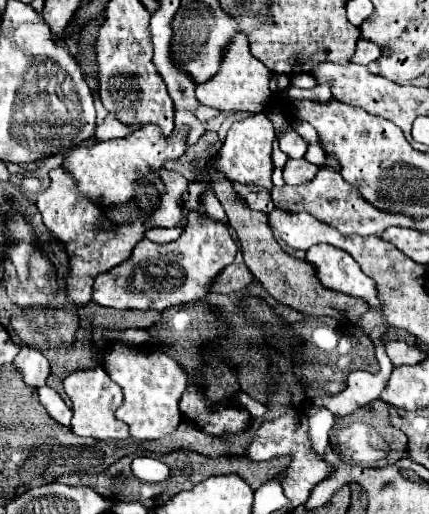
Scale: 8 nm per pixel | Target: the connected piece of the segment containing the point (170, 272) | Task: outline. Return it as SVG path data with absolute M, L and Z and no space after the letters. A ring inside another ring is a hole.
M191 213L187 229L177 241L163 245L139 243L127 261L107 273L101 273L93 283L93 303L113 309L165 311L175 305L199 301L213 287L219 271L235 261L237 249L239 247L231 237L231 229L207 215ZM155 261L165 267L155 267Z

